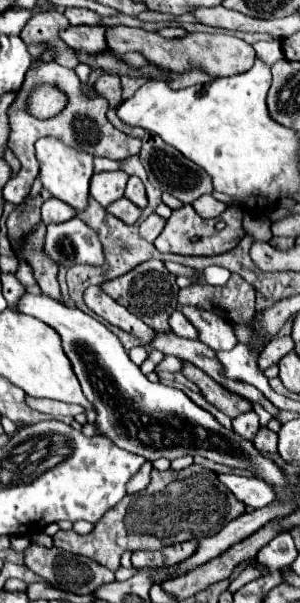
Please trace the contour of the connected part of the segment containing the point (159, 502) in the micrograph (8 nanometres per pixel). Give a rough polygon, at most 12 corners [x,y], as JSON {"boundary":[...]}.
{"boundary":[[197,463],[153,471],[87,535],[57,549],[117,571],[125,549],[219,533],[245,513]]}

